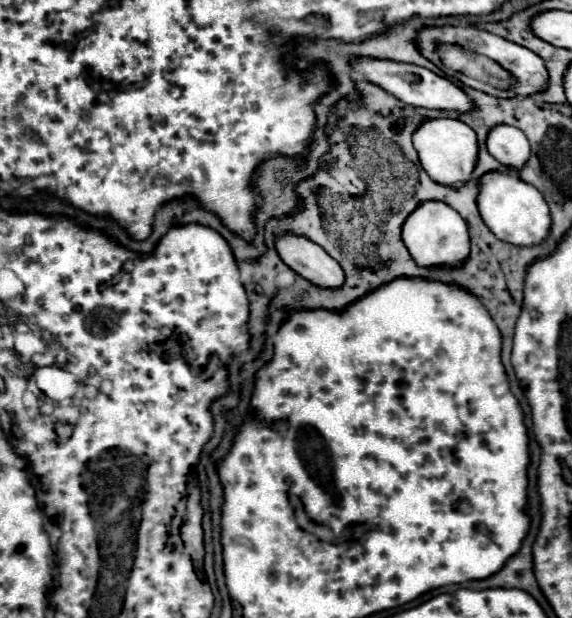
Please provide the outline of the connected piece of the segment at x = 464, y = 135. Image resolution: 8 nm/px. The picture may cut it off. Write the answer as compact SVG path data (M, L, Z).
M453 118L427 120L413 134L413 146L419 152L419 160L425 172L429 174L429 178L449 188L463 188L463 184L473 174L475 164L479 160L479 142L475 132L461 120L453 120Z

